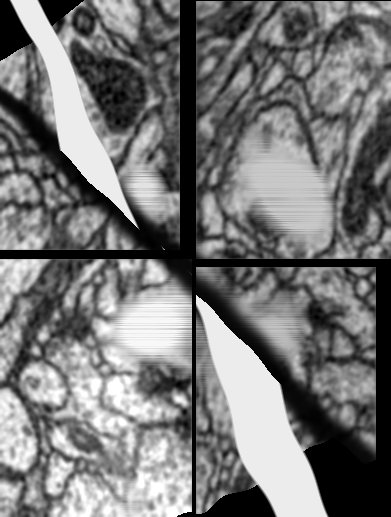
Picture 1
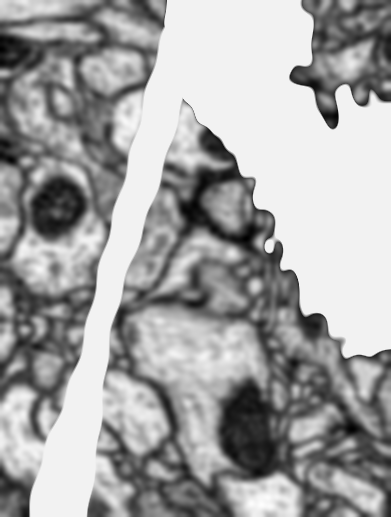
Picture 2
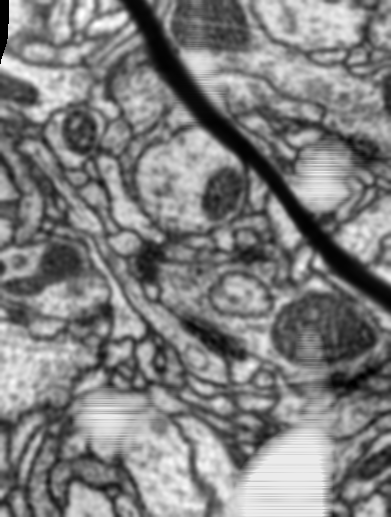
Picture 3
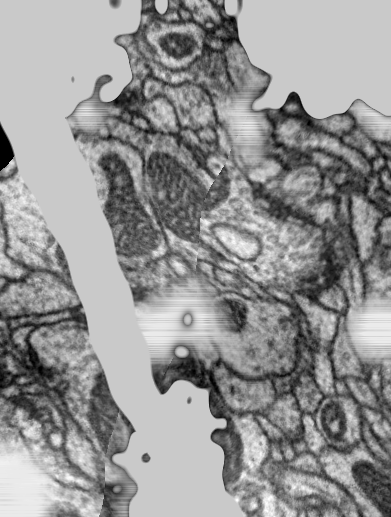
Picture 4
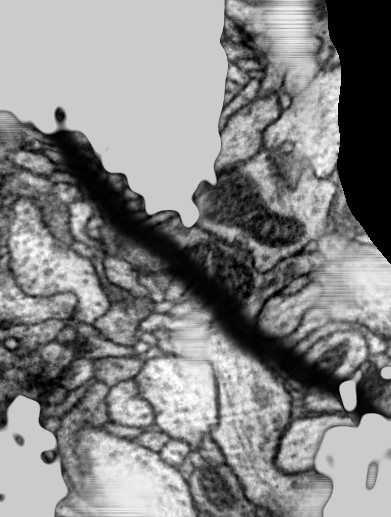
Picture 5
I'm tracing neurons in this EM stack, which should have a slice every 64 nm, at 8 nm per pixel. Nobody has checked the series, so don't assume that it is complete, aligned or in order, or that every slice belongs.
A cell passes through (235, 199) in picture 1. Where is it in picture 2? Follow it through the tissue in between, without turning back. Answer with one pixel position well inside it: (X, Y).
(198, 132)

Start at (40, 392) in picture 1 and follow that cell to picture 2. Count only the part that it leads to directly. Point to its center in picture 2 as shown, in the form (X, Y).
(331, 481)

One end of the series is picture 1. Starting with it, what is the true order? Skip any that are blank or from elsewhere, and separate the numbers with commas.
1, 3, 4, 5, 2

